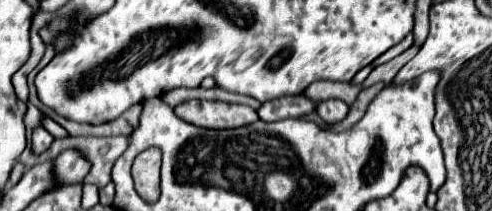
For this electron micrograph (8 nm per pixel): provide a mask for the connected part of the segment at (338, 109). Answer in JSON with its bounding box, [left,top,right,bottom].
[317,100,349,124]

